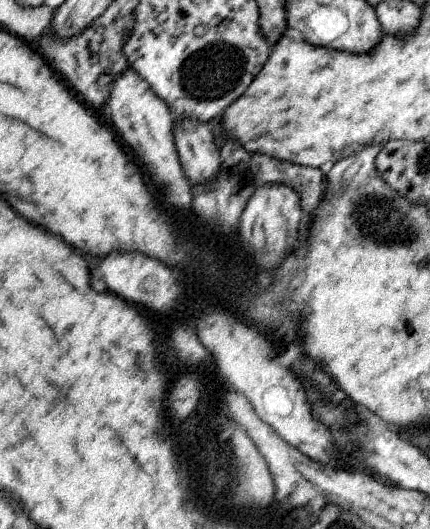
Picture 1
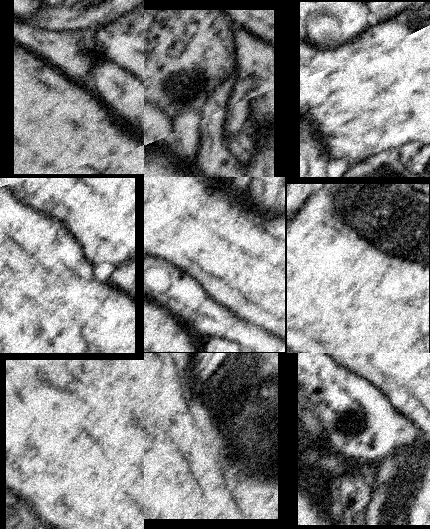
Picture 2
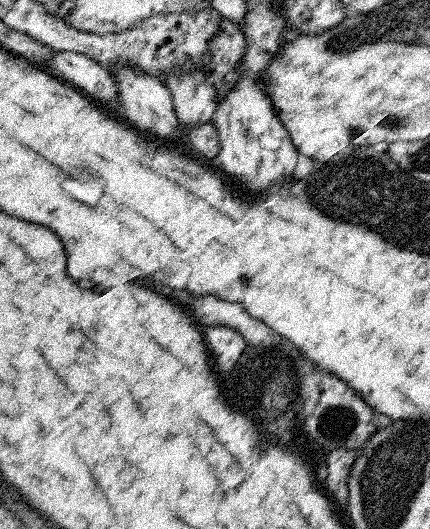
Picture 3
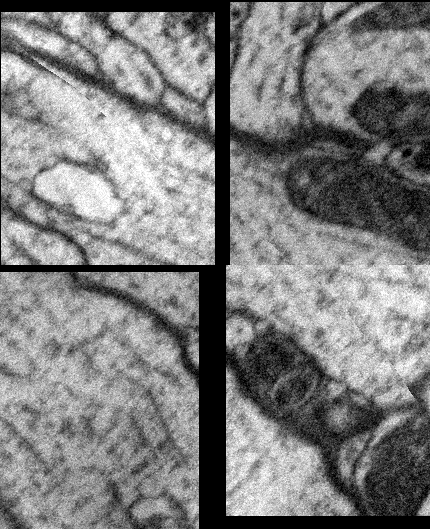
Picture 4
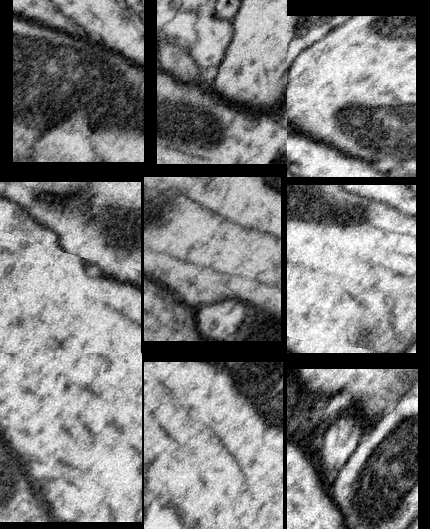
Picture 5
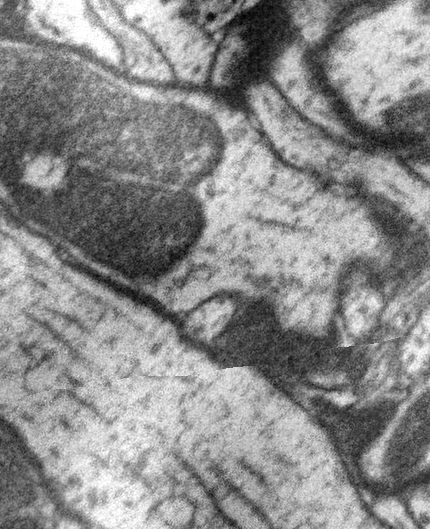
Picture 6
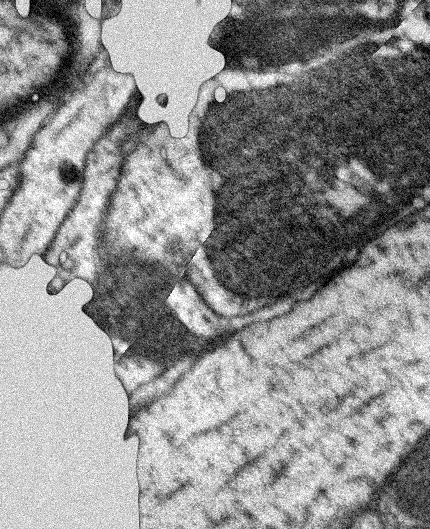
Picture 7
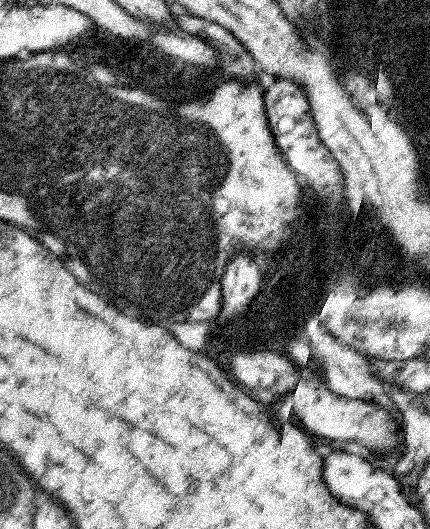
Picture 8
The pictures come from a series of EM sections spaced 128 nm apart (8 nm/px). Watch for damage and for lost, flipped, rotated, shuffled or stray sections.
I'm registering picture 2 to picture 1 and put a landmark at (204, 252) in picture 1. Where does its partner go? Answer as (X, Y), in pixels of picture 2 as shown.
(214, 245)

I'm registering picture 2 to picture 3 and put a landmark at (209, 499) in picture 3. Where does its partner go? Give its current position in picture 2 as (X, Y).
(200, 492)

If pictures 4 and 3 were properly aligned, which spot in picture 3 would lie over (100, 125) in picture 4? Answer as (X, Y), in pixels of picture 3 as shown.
(80, 115)

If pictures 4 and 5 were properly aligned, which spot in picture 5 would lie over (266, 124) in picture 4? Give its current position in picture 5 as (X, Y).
(262, 115)

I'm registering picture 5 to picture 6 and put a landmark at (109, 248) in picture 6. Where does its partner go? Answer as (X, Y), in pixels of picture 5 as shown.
(110, 248)

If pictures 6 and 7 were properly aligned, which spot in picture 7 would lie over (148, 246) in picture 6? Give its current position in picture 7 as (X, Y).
(261, 252)

